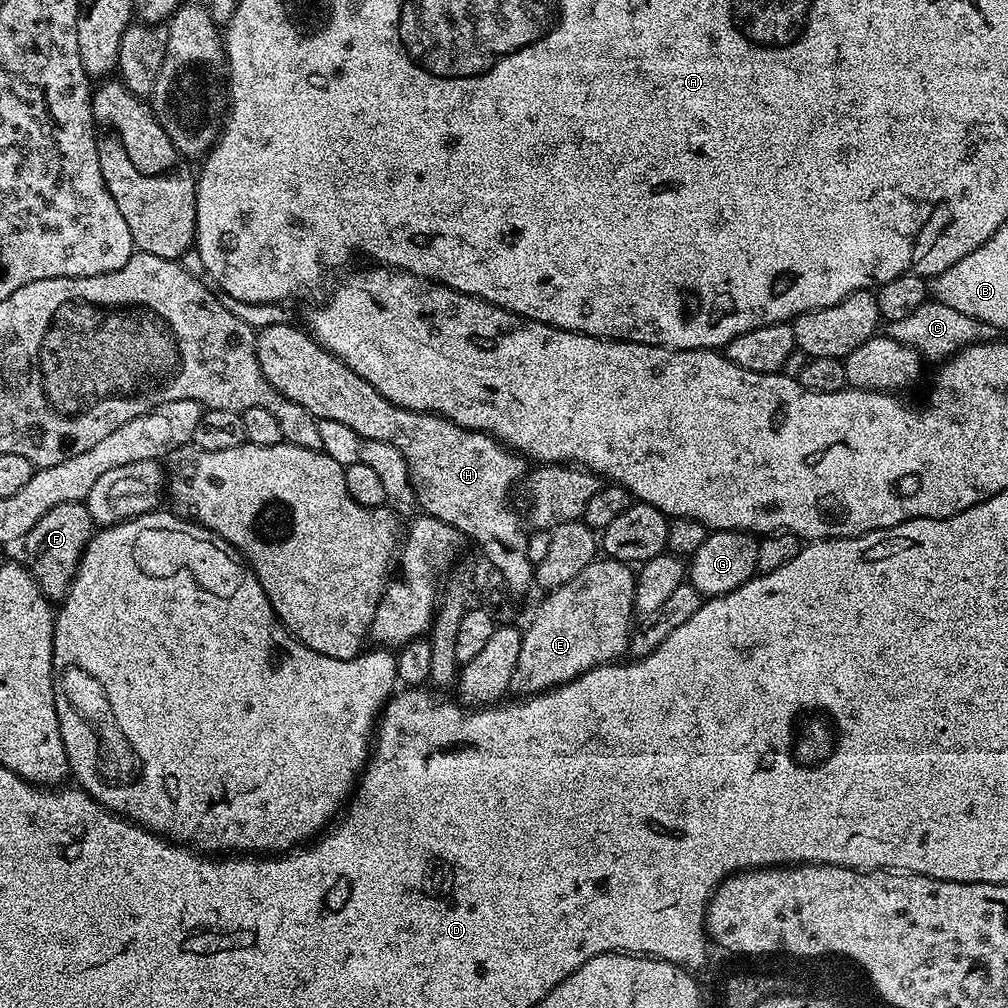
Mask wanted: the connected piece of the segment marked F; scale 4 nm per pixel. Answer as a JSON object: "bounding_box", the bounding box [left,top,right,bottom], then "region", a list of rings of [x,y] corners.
{"bounding_box":[22,502,94,602],"region":[[[66,502],[62,506],[54,506],[54,510],[46,510],[46,514],[34,522],[24,537],[22,547],[28,555],[26,567],[49,602],[60,602],[67,596],[80,559],[84,557],[86,546],[92,541],[93,535],[94,523],[87,505],[84,502]]]}

